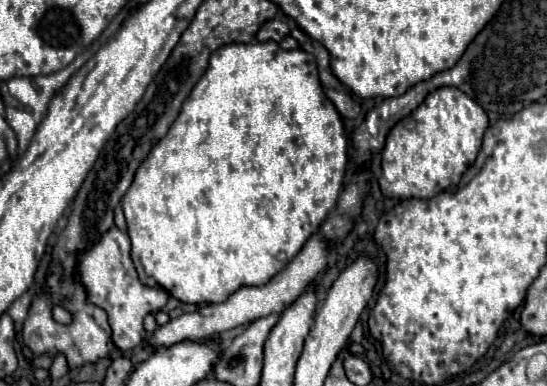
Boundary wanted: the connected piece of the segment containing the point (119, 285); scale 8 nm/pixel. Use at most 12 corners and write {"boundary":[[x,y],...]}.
{"boundary":[[111,227],[81,253],[79,281],[107,311],[115,345],[147,337],[165,289],[137,279],[127,233]]}

